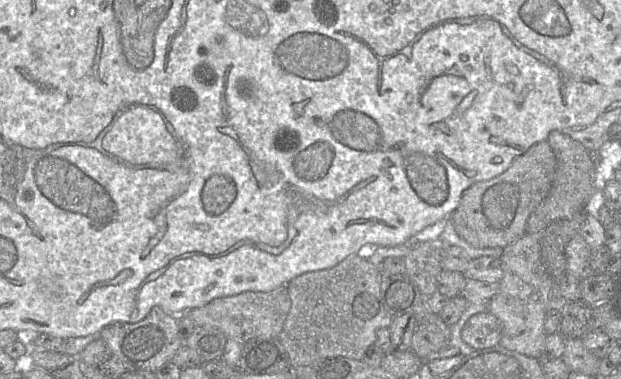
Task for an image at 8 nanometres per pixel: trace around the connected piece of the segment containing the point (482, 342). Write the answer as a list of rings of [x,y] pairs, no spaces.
[[[484,311],[470,317],[461,331],[465,343],[473,349],[486,349],[500,344],[501,323],[498,318]]]

